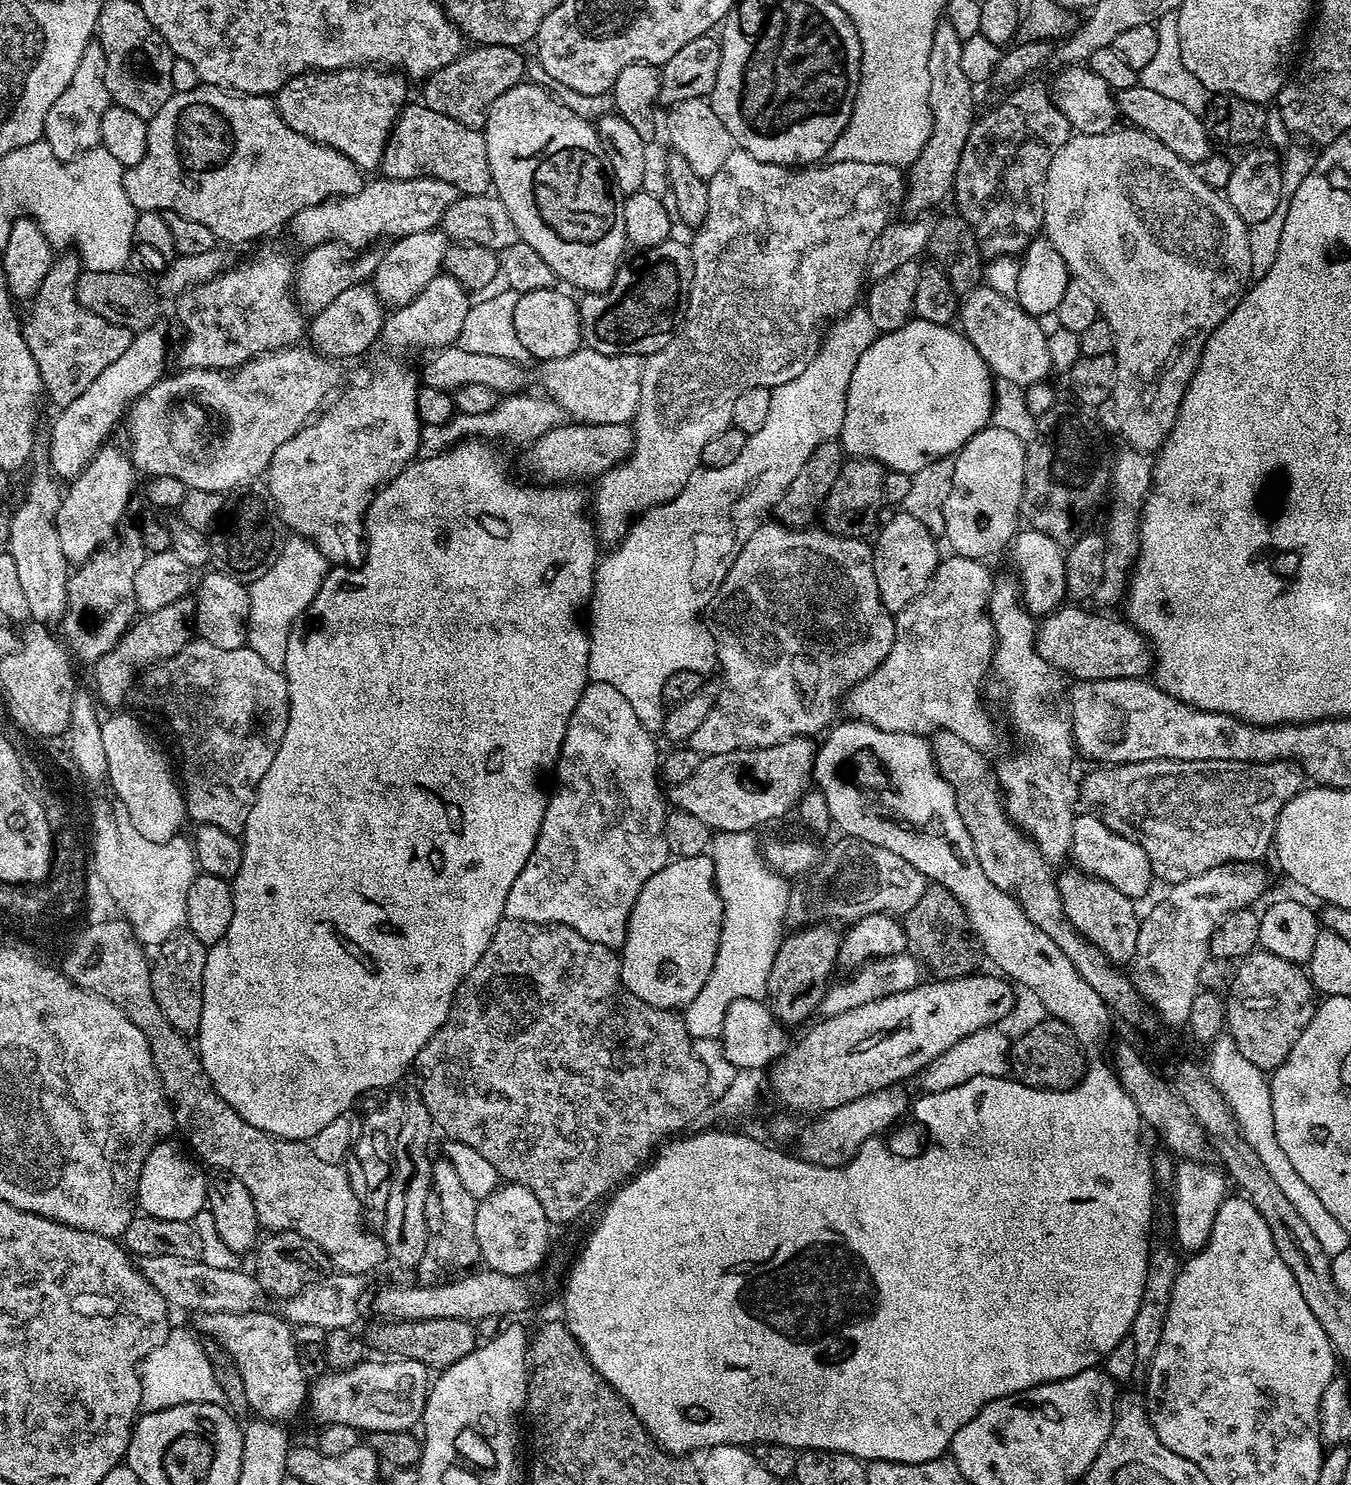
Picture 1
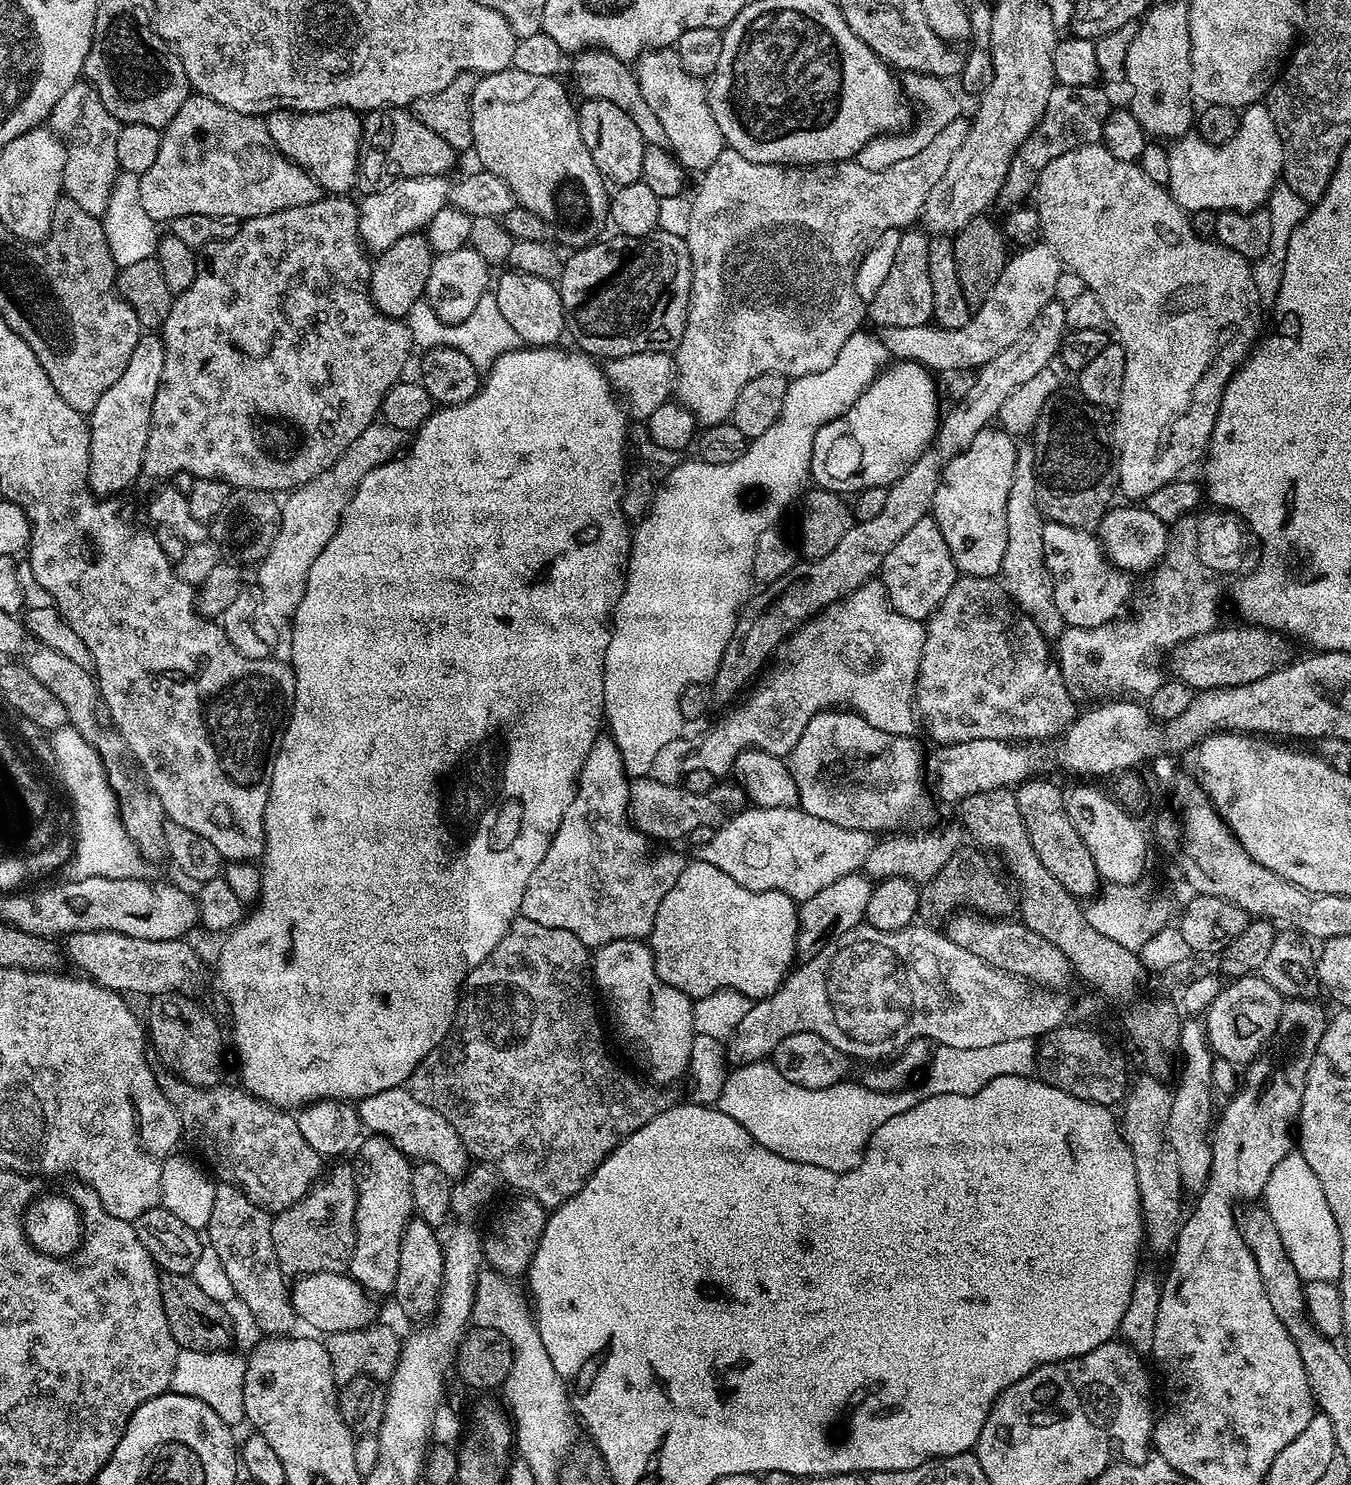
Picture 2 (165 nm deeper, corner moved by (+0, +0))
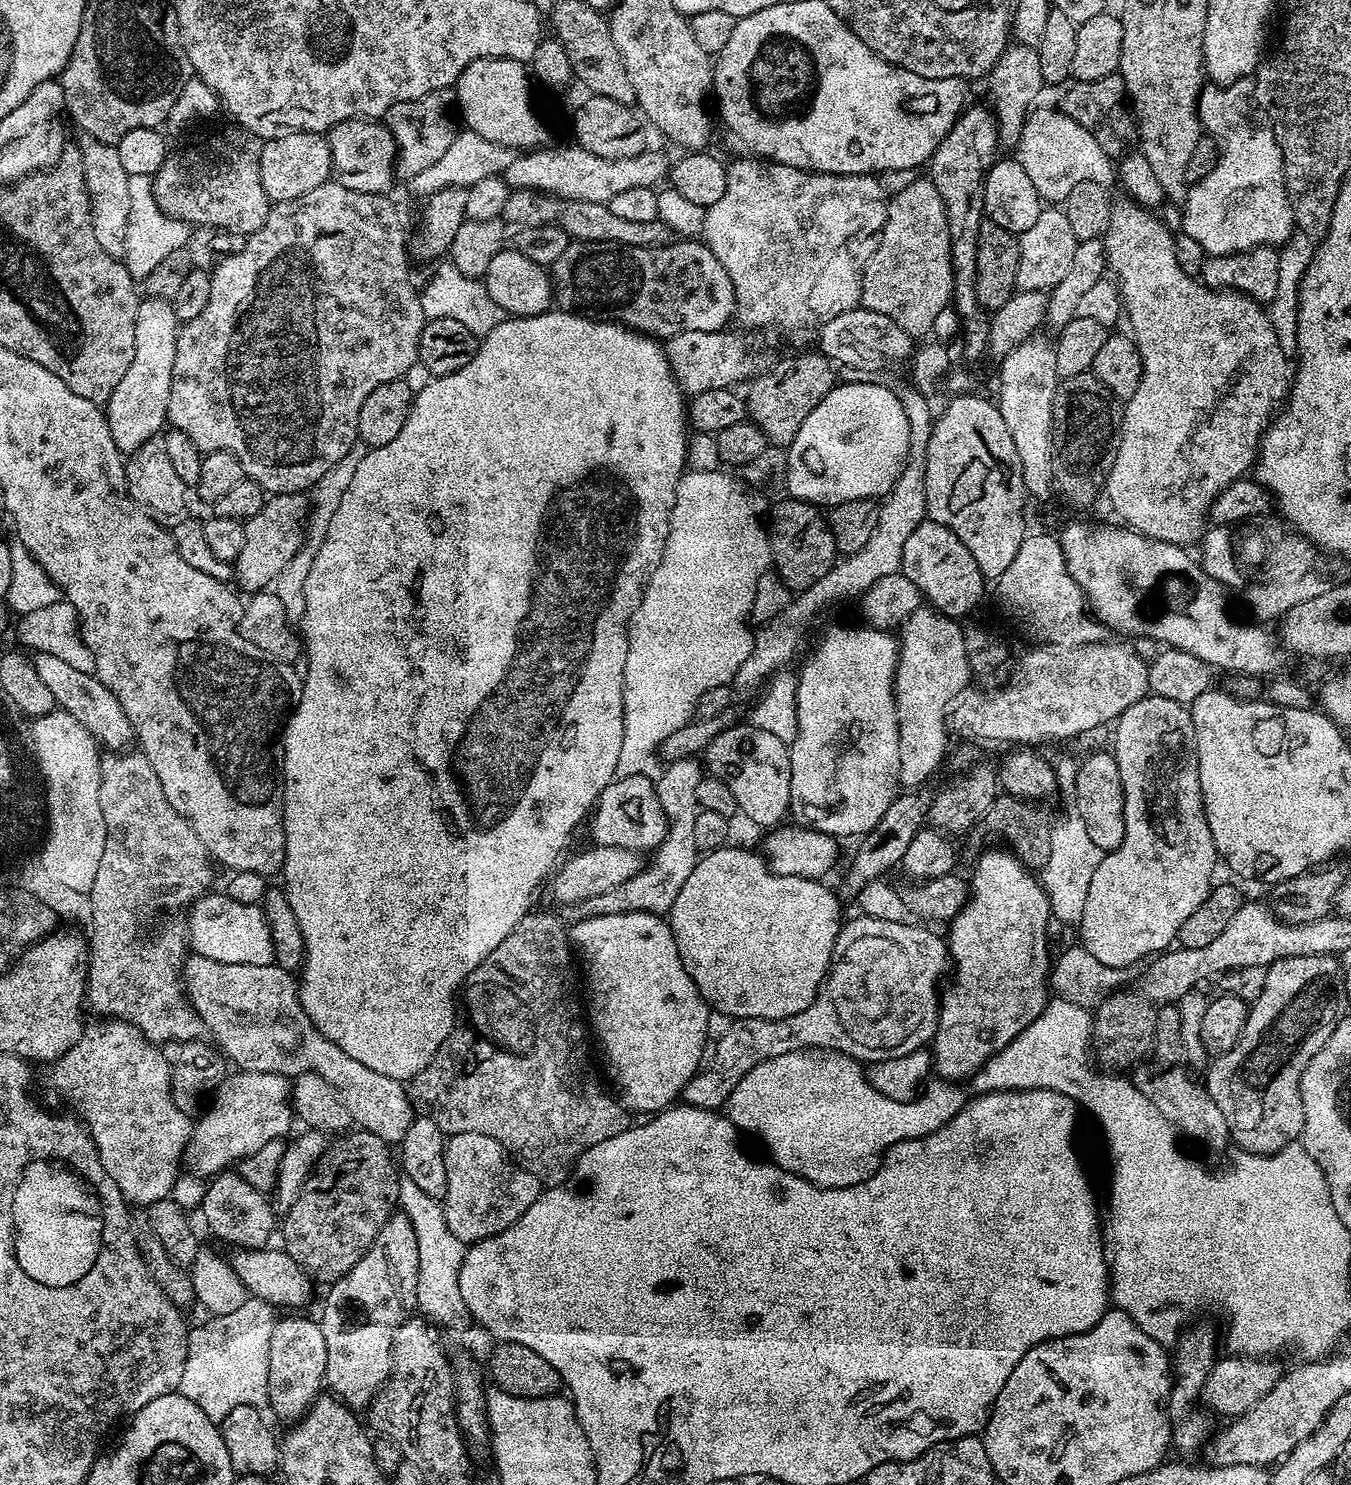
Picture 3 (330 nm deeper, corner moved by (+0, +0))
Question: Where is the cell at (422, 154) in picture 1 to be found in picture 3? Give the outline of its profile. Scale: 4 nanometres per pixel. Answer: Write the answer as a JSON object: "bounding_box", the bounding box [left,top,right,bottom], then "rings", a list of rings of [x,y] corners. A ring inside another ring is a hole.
{"bounding_box":[329,118,396,193],"rings":[[[370,118],[347,119],[329,129],[333,179],[358,193],[389,193],[395,181],[396,143],[385,123]]]}

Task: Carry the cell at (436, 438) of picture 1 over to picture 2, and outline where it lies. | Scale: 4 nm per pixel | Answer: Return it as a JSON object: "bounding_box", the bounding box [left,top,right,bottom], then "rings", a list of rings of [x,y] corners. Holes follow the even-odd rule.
{"bounding_box":[254,422,409,661],"rings":[[[374,422],[370,426],[366,426],[366,430],[362,430],[362,434],[358,434],[358,438],[354,438],[354,442],[350,442],[350,446],[346,446],[344,453],[326,471],[318,474],[318,478],[292,489],[283,497],[280,506],[280,525],[278,534],[274,538],[274,546],[270,546],[270,550],[255,569],[257,572],[256,580],[254,580],[255,587],[262,590],[262,606],[266,606],[266,619],[276,631],[276,645],[272,651],[275,659],[291,661],[292,619],[298,610],[298,602],[302,602],[302,594],[306,594],[306,578],[310,578],[310,566],[314,566],[318,554],[322,554],[326,542],[330,542],[330,538],[334,538],[340,525],[340,517],[344,515],[348,501],[353,499],[356,486],[362,482],[362,478],[366,478],[366,474],[370,474],[370,470],[401,455],[409,440],[409,433],[397,430],[395,426],[383,422]]]}

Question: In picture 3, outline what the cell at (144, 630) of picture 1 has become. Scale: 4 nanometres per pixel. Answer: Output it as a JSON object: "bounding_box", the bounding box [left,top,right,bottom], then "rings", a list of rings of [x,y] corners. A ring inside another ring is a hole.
{"bounding_box":[234,492,309,594],"rings":[[[278,492],[269,495],[262,510],[247,520],[244,524],[242,554],[238,554],[234,562],[234,580],[240,583],[241,593],[251,594],[267,589],[276,581],[278,574],[282,574],[290,558],[298,554],[304,544],[309,507],[309,497],[303,492]]]}

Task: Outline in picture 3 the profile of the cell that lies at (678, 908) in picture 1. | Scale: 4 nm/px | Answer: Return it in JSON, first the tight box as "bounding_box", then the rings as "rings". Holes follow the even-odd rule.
{"bounding_box":[666,847,842,1020],"rings":[[[732,847],[715,848],[714,851],[705,852],[697,859],[694,870],[690,870],[690,878],[682,882],[682,890],[678,890],[678,898],[674,898],[674,906],[666,914],[668,925],[672,927],[672,937],[678,946],[678,954],[682,958],[682,966],[686,974],[690,974],[694,986],[708,1003],[709,1009],[726,1014],[733,1020],[749,1020],[750,1018],[777,1020],[778,1018],[790,1018],[790,1014],[802,1014],[802,1010],[806,1010],[806,1006],[814,1002],[820,989],[820,983],[827,976],[829,966],[832,965],[832,951],[842,927],[840,900],[824,885],[826,883],[819,879],[808,880],[805,877],[780,876],[771,871],[763,855],[755,856],[754,853],[747,852],[744,848]]]}

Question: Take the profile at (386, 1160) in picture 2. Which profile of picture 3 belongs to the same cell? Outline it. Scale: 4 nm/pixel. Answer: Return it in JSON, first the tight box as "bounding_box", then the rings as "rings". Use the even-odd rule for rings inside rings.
{"bounding_box":[318,1210,418,1410],"rings":[[[402,1210],[393,1211],[392,1216],[386,1222],[386,1226],[382,1226],[382,1230],[378,1230],[378,1238],[374,1238],[374,1242],[370,1246],[370,1250],[366,1250],[366,1254],[362,1254],[362,1258],[358,1258],[358,1262],[354,1262],[354,1266],[350,1271],[341,1278],[335,1280],[327,1289],[328,1297],[324,1300],[324,1309],[318,1315],[318,1323],[322,1330],[322,1338],[326,1338],[326,1384],[339,1399],[343,1400],[349,1408],[353,1410],[367,1409],[376,1398],[376,1393],[384,1387],[388,1381],[388,1375],[392,1373],[392,1343],[394,1342],[394,1334],[398,1330],[398,1326],[402,1326],[402,1322],[413,1315],[416,1305],[416,1291],[418,1290],[418,1239],[415,1238],[414,1228],[411,1226],[410,1218]]]}

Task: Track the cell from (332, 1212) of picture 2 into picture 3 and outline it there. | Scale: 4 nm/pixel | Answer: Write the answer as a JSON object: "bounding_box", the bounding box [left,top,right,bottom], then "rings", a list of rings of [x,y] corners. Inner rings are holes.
{"bounding_box":[282,1130,399,1286],"rings":[[[363,1130],[349,1131],[337,1140],[317,1162],[307,1182],[295,1193],[296,1201],[282,1216],[282,1248],[313,1281],[321,1280],[324,1286],[341,1280],[370,1250],[399,1198],[398,1164],[393,1149],[388,1149],[389,1141]]]}

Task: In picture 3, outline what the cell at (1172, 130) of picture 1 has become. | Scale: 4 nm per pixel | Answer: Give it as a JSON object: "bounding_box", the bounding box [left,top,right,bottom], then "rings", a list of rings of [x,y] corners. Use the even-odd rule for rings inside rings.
{"bounding_box":[1182,86,1296,256],"rings":[[[1236,86],[1231,89],[1232,92],[1232,105],[1228,108],[1228,145],[1223,145],[1220,153],[1220,161],[1218,166],[1214,166],[1214,170],[1210,170],[1210,174],[1202,180],[1195,181],[1188,189],[1188,198],[1182,205],[1182,211],[1184,211],[1184,232],[1197,244],[1198,247],[1204,251],[1204,254],[1208,256],[1233,256],[1239,252],[1249,252],[1252,248],[1263,248],[1265,246],[1283,246],[1289,238],[1292,237],[1292,233],[1296,228],[1296,219],[1292,213],[1292,207],[1290,206],[1290,198],[1288,197],[1288,191],[1286,190],[1286,182],[1284,181],[1284,162],[1282,150],[1278,146],[1276,141],[1276,135],[1274,130],[1267,124],[1252,120],[1256,114],[1258,116],[1258,108],[1254,103],[1254,96],[1251,91],[1243,92],[1243,87]]]}

